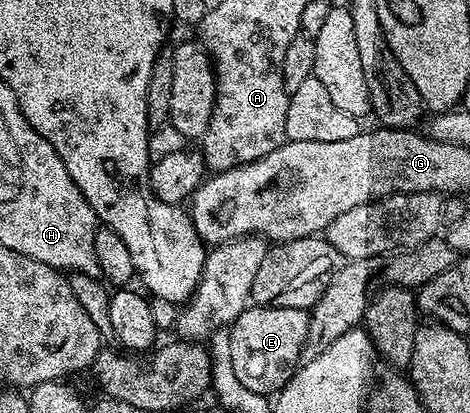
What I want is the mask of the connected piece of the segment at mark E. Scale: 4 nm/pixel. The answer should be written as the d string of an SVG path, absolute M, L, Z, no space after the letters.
M248 305L229 326L230 355L234 373L242 386L249 388L250 392L278 395L303 358L303 345L309 332L310 319L310 313L301 308Z

